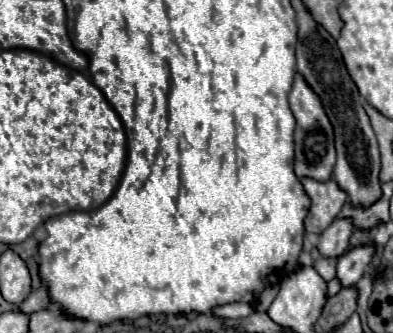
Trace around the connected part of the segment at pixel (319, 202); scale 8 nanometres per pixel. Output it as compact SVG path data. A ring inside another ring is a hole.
M301 178L301 184L311 200L309 214L305 218L305 232L321 234L339 214L347 196L331 178L329 182L313 182L313 178Z

